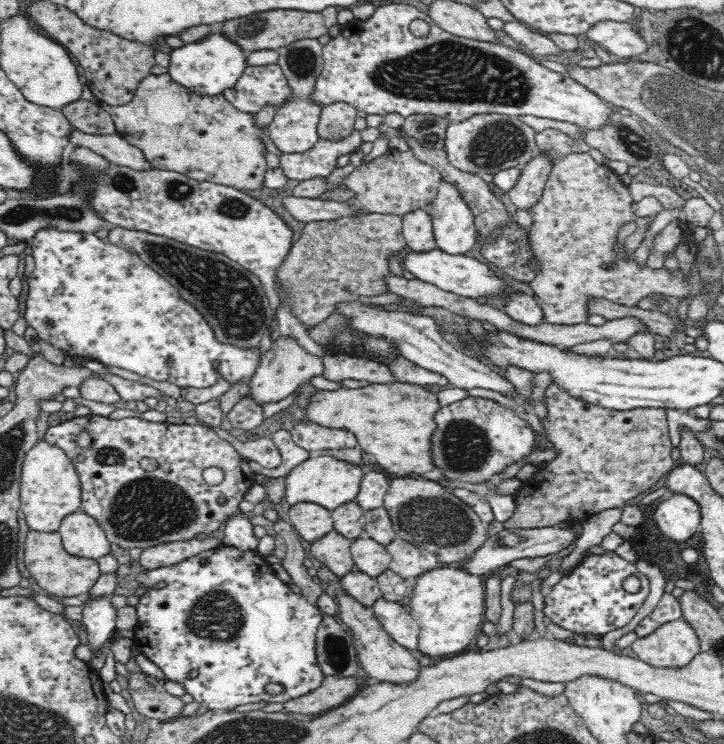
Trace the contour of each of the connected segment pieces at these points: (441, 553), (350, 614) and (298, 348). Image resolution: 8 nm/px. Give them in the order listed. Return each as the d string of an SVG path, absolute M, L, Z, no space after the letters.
M395 476L386 491L383 507L390 515L396 537L430 551L443 565L470 559L488 540L489 524L440 480Z
M343 588L335 590L335 599L338 600L338 615L344 626L348 626L353 634L354 646L359 664L367 672L366 676L378 678L379 682L393 682L406 684L416 680L420 664L417 653L398 644L381 625L371 607L364 606L355 597L350 596Z
M280 335L272 346L262 354L256 372L249 382L250 393L248 396L260 405L268 402L279 402L296 392L302 383L309 382L311 378L320 376L323 372L321 357L310 354L296 339Z

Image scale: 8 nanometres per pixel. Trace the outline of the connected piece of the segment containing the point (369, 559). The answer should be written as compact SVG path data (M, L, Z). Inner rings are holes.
M367 535L352 541L349 549L356 568L372 577L378 576L390 566L392 555L387 551L386 545Z

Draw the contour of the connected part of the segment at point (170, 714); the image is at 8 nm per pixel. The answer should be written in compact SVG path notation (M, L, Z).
M141 671L130 674L128 682L134 706L140 715L162 722L182 716L186 703L165 689L165 681Z

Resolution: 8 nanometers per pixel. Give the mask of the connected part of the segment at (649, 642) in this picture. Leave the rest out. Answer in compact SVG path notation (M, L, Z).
M683 618L667 622L630 646L640 660L656 668L683 669L701 651L696 631Z

